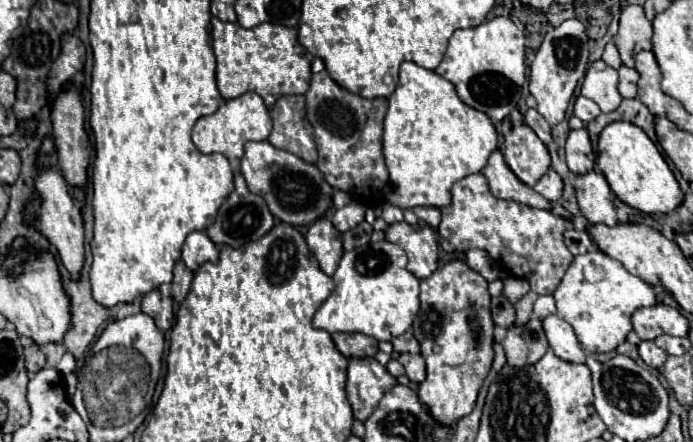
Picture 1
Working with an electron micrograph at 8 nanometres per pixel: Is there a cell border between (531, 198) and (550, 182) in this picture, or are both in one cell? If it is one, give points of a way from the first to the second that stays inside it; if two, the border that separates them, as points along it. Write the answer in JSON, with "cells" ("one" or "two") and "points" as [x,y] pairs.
{"cells":"two","points":[[533,187],[533,189],[536,192],[538,192],[538,194],[541,194],[542,196],[544,196],[544,198],[551,200],[556,205]]}

